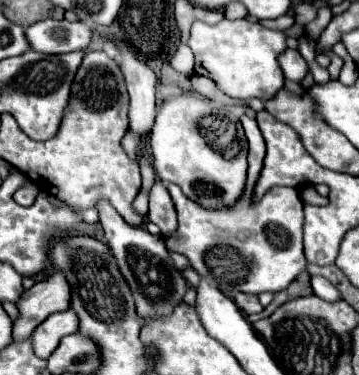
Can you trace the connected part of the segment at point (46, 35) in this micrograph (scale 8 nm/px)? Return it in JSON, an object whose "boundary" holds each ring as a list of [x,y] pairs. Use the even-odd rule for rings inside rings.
{"boundary":[[[41,20],[25,28],[25,38],[35,52],[63,54],[85,50],[91,42],[91,28],[83,22]]]}

